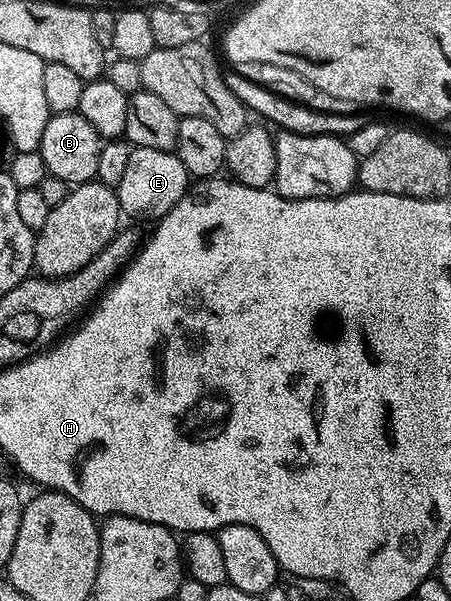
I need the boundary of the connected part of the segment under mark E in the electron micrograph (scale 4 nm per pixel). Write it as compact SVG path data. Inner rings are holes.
M133 147L123 178L115 188L122 212L133 219L156 221L170 211L191 186L191 176L173 151Z

